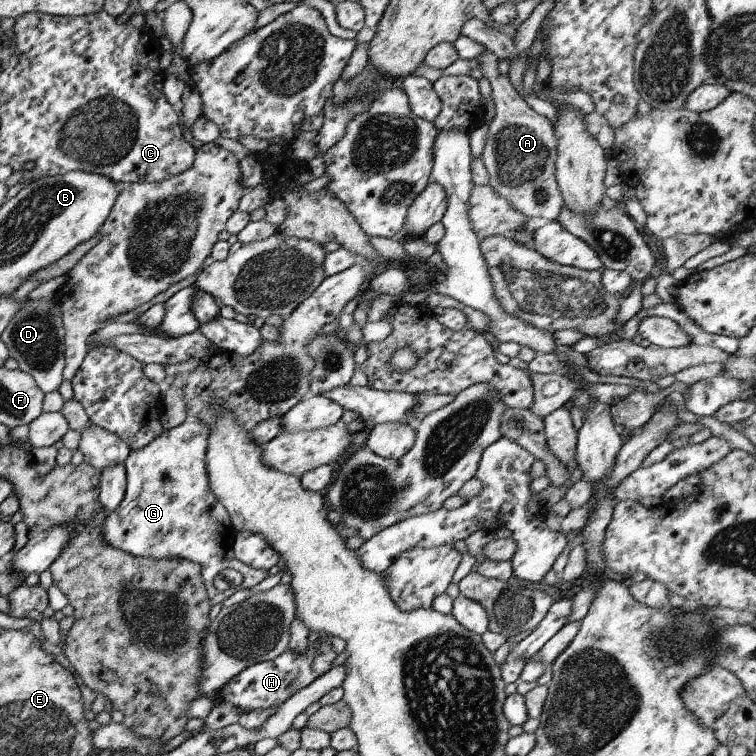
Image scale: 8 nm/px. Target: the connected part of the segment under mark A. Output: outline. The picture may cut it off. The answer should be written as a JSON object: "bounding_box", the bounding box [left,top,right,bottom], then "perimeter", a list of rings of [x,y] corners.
{"bounding_box":[475,50,563,221],"perimeter":[[[483,50],[475,62],[491,85],[491,98],[495,104],[495,116],[489,122],[485,146],[480,155],[481,164],[489,176],[487,185],[503,196],[511,208],[527,216],[527,219],[539,217],[555,221],[563,202],[554,176],[557,138],[551,122],[531,110],[507,78],[499,75],[499,58],[493,52]]]}

